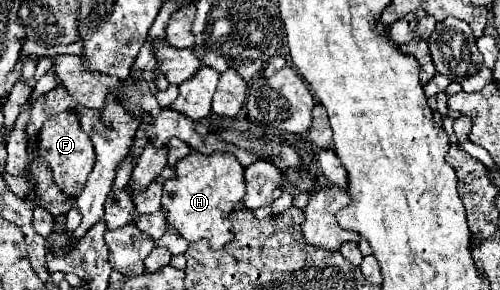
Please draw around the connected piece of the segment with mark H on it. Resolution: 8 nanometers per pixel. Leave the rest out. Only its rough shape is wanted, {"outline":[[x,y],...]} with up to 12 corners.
{"outline":[[189,152],[163,184],[167,224],[221,250],[245,196],[233,154]]}

